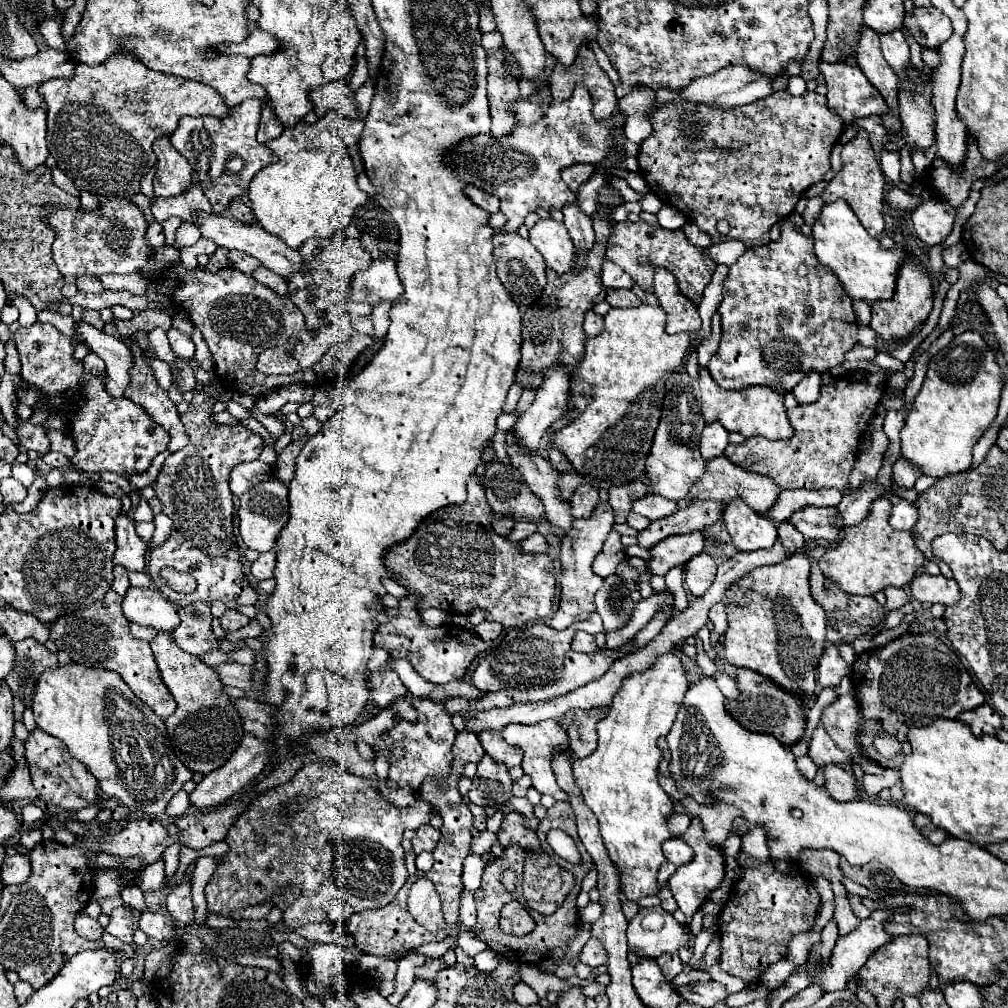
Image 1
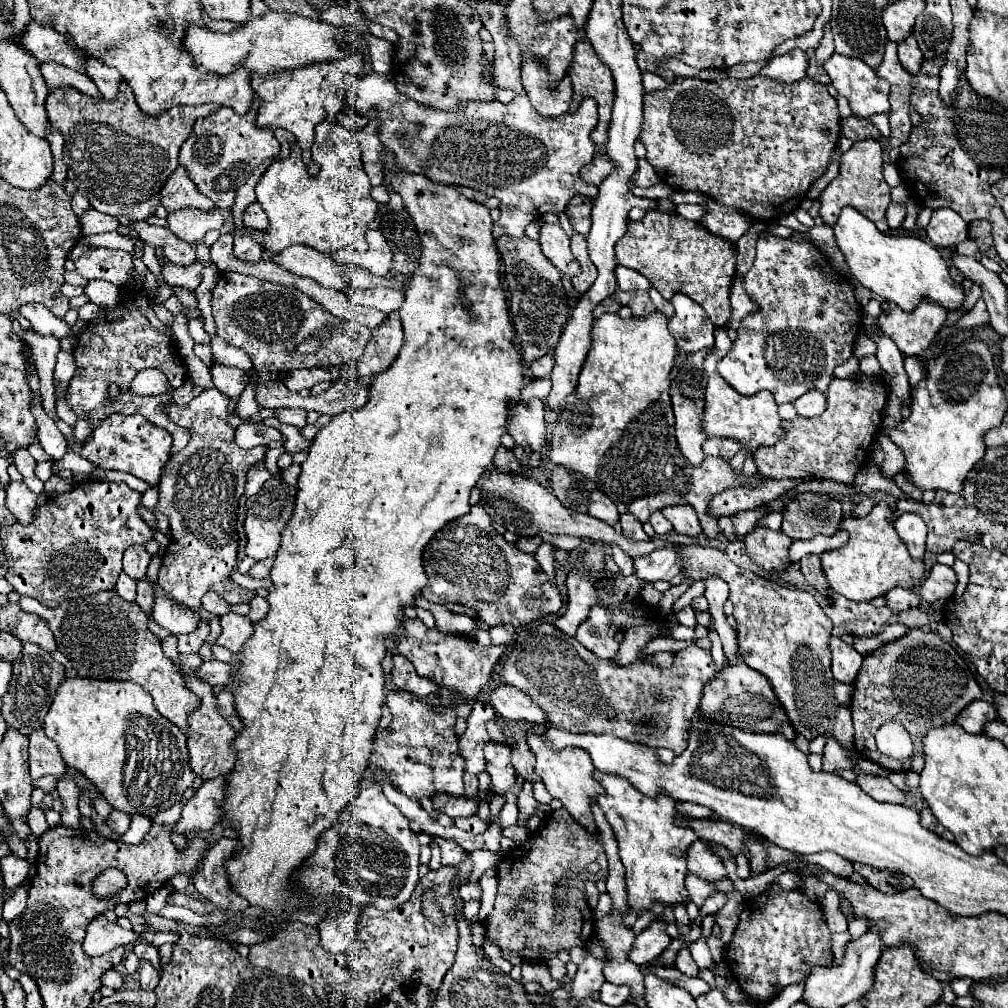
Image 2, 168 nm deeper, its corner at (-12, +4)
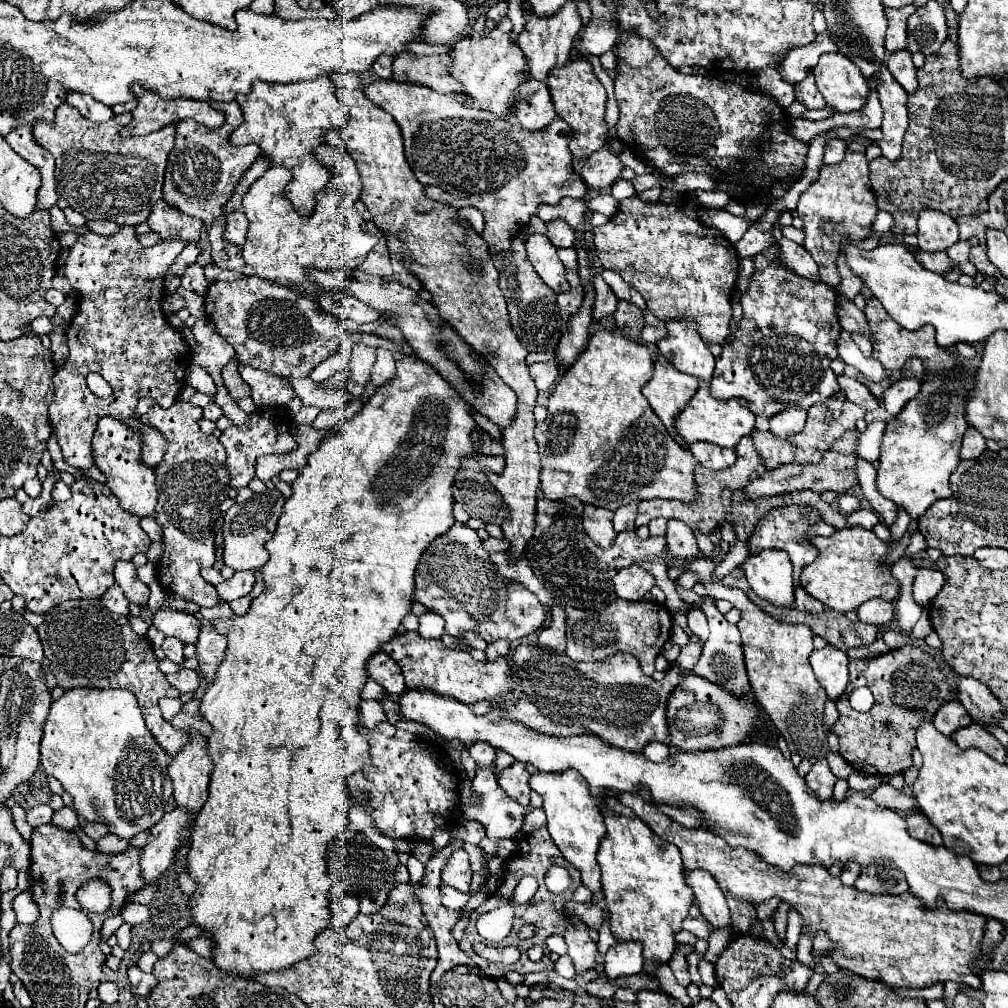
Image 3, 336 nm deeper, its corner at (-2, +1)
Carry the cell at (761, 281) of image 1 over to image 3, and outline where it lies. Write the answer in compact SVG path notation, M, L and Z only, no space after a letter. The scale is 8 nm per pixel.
M772 246L768 252L754 256L756 272L750 280L748 292L742 296L744 316L740 322L740 326L754 326L754 330L750 332L736 330L732 344L722 348L722 354L716 360L714 376L710 380L710 394L714 398L718 400L744 398L748 400L750 412L764 418L772 418L786 408L808 410L810 406L824 402L836 390L840 390L836 374L830 368L830 362L838 358L836 340L842 330L836 316L836 292L832 286L824 282L802 280L800 276L794 276L794 272L776 266L774 264L776 254L778 246Z

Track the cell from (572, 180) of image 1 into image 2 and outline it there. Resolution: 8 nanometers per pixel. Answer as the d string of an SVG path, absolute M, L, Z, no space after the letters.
M596 155L584 169L580 169L580 179L592 185L600 185L600 181L612 171L612 161L608 161L608 155Z

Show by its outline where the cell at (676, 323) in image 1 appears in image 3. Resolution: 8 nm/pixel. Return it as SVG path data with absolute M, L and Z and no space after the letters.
M668 322L668 336L658 342L658 350L676 370L710 382L714 356L694 332L694 322Z

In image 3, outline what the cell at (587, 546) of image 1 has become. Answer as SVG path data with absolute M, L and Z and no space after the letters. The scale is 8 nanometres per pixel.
M556 606L552 608L552 622L548 628L544 628L538 636L538 646L546 646L552 648L556 652L564 652L566 650L566 616L564 612Z

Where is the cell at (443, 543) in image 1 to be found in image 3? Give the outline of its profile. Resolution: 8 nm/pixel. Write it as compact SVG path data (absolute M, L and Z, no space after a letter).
M456 522L446 534L438 536L424 550L414 580L414 600L440 614L446 620L444 630L450 636L474 632L488 644L498 638L514 642L542 628L546 618L538 598L518 582L506 584L496 566L490 562L488 552L482 548L482 540L476 530L460 522Z

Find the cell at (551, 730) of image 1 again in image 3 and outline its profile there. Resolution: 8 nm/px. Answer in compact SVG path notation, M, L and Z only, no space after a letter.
M538 772L536 776L530 778L530 788L542 796L542 808L548 816L548 832L554 844L560 848L566 862L570 862L580 872L580 880L590 892L594 894L600 892L602 882L596 854L600 848L600 840L606 834L606 826L604 816L600 814L596 798L590 794L586 780L578 776L578 772L562 772L562 774Z

